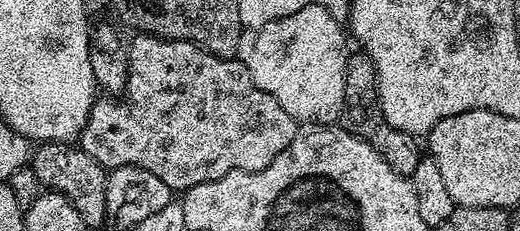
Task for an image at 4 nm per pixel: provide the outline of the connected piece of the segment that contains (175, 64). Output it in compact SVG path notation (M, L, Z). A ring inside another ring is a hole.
M137 35L134 38L134 41L130 40L127 45L129 78L124 94L116 99L105 95L94 100L89 118L79 138L79 147L83 151L87 151L87 155L91 155L96 162L101 163L105 170L118 169L128 165L143 167L143 171L151 171L151 175L163 179L163 183L167 183L169 189L184 191L191 187L199 187L199 183L211 183L215 179L223 179L223 175L227 175L231 171L239 171L240 169L259 171L263 167L267 167L267 163L271 163L271 159L275 159L275 155L279 155L279 151L283 151L283 147L287 147L291 143L291 139L295 139L299 128L298 122L294 121L291 115L287 115L287 111L283 111L283 107L279 107L276 99L267 95L267 91L263 91L263 87L255 87L255 79L251 79L251 71L247 71L247 67L243 67L241 61L217 57L214 53L208 53L206 49L201 49L189 41L164 41L161 37L148 35Z

